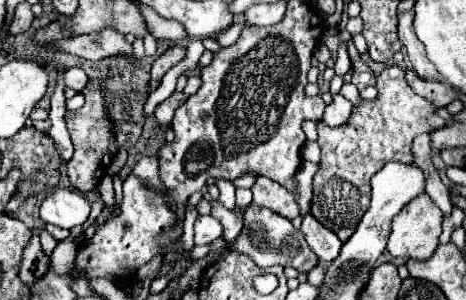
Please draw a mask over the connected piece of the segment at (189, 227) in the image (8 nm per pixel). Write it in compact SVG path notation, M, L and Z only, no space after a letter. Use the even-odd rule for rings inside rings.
M186 206L186 212L184 212L184 244L186 244L186 248L182 248L182 252L188 252L190 248L194 248L192 240L194 240L196 216L198 216L196 206Z

